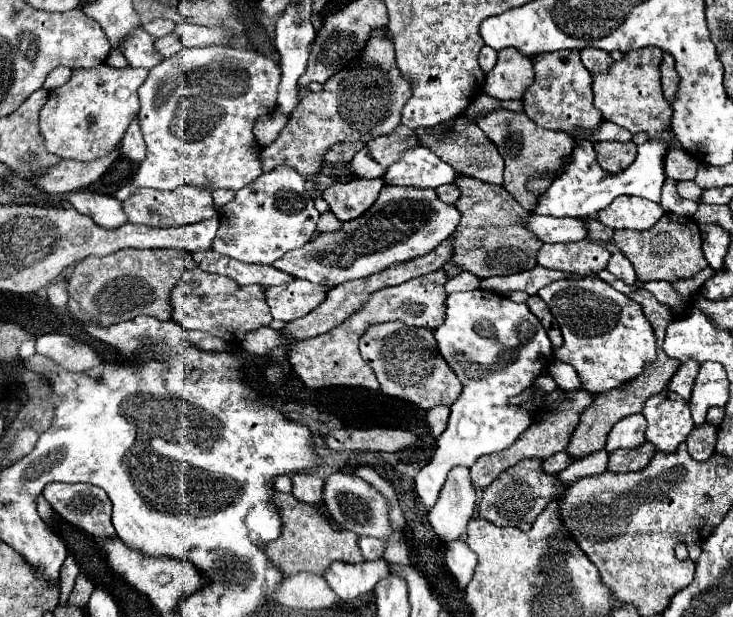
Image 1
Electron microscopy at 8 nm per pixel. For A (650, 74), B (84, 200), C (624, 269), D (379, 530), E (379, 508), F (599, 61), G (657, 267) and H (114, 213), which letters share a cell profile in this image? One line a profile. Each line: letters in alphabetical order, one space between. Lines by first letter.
A
B H
C
D E
F
G

